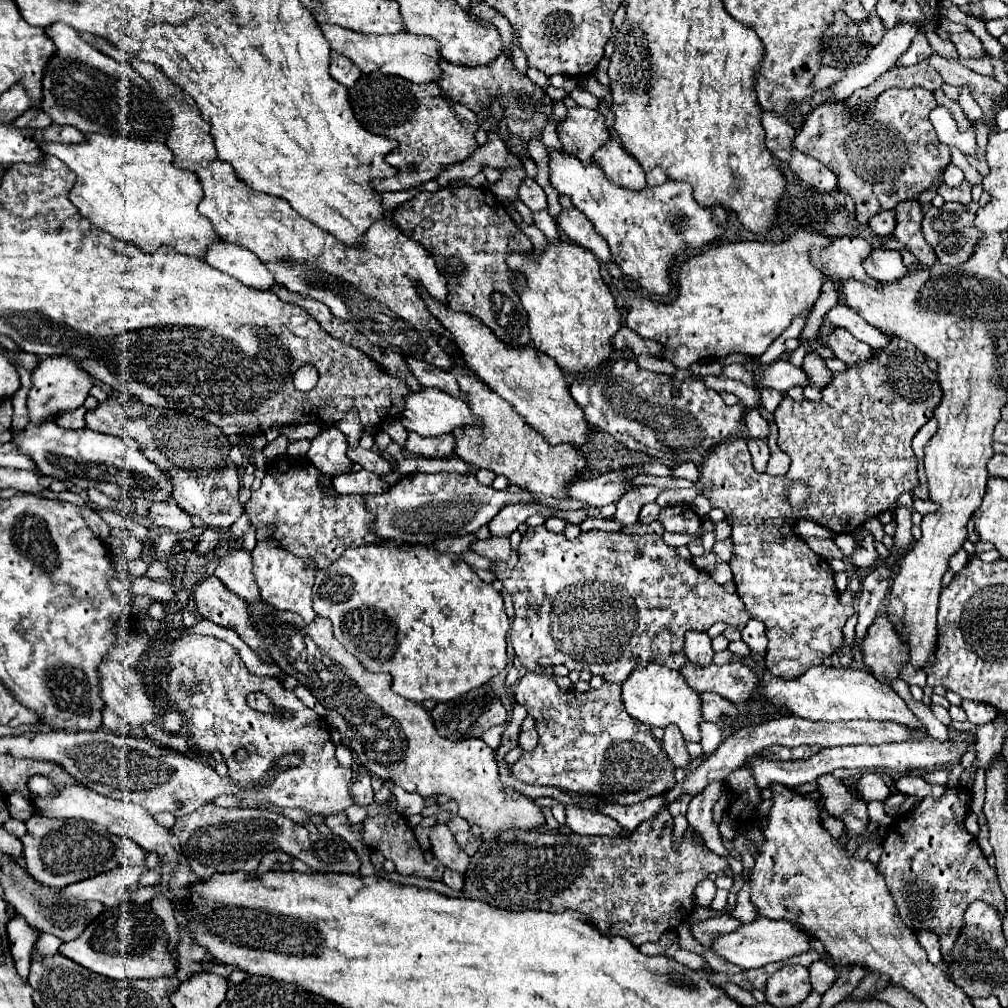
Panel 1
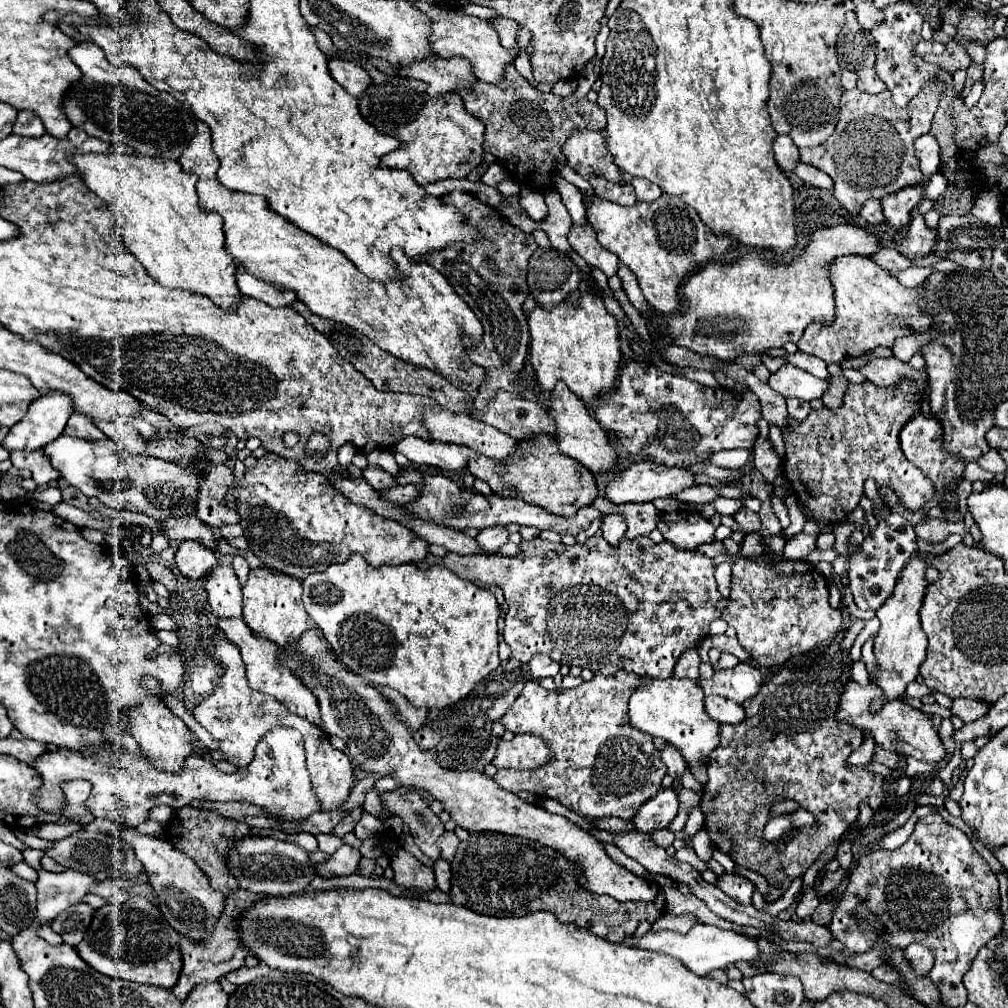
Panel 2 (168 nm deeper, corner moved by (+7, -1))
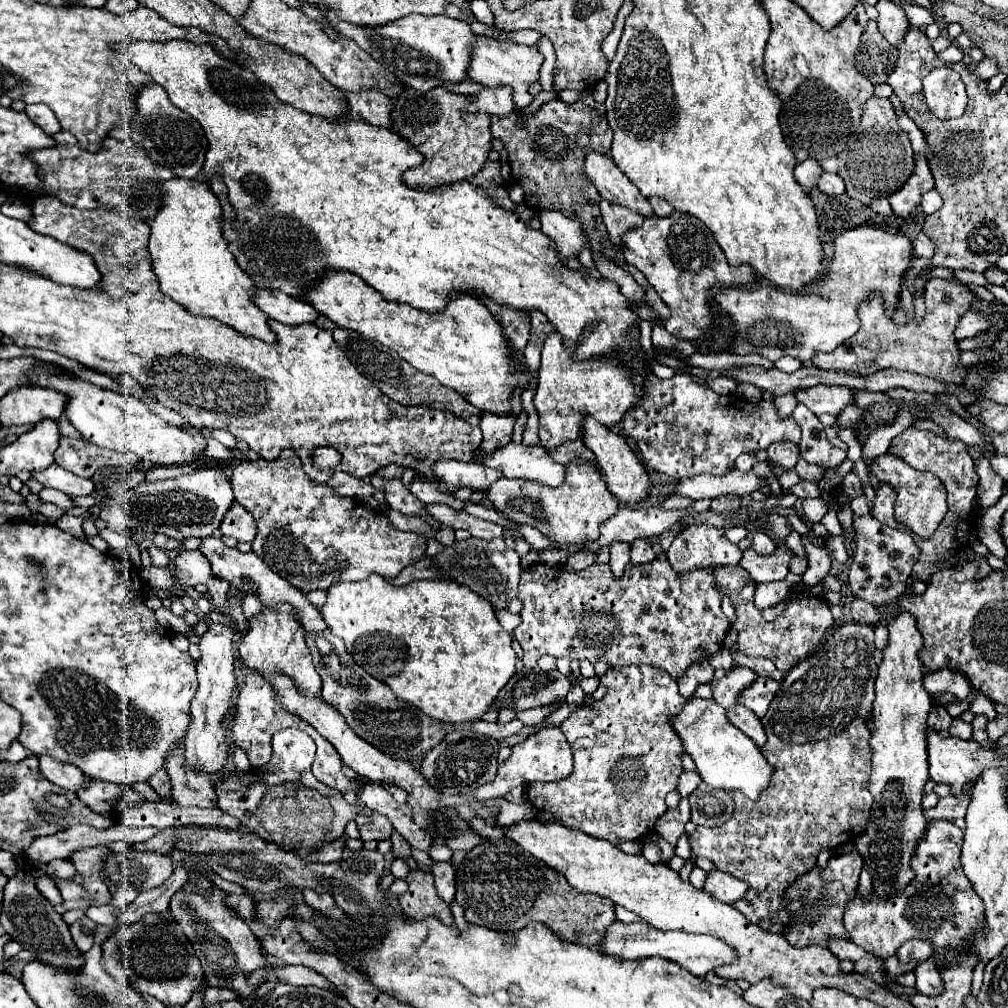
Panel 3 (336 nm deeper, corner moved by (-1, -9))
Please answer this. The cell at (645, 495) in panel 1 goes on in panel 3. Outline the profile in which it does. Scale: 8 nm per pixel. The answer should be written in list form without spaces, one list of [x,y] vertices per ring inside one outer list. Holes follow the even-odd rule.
[[[613,543],[613,545],[611,545],[609,567],[611,567],[611,573],[613,573],[617,579],[623,575],[627,563],[629,563],[629,543]]]

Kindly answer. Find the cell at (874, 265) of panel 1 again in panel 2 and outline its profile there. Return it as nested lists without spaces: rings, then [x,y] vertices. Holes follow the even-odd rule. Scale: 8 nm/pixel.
[[[879,249],[875,253],[875,257],[871,257],[871,261],[879,263],[879,267],[889,271],[891,275],[897,275],[899,271],[903,271],[911,265],[911,261],[903,255],[899,255],[899,251],[895,251],[895,249]]]

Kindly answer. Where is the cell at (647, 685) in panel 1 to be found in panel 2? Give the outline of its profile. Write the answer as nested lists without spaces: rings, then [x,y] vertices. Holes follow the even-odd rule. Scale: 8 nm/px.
[[[649,679],[647,685],[637,687],[629,697],[629,723],[653,737],[661,737],[673,743],[691,765],[693,777],[705,785],[707,783],[707,755],[719,745],[719,723],[709,719],[703,707],[703,691],[697,681],[689,679]]]

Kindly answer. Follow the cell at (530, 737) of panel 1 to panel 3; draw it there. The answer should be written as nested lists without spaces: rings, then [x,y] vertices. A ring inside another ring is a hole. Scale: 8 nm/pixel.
[[[547,727],[529,735],[523,743],[517,743],[511,751],[511,757],[497,769],[497,777],[491,783],[479,787],[475,793],[467,793],[467,795],[475,795],[479,801],[485,801],[491,797],[503,797],[513,787],[523,787],[533,781],[565,779],[567,775],[571,775],[571,767],[573,767],[573,757],[565,735],[559,731],[559,727]]]

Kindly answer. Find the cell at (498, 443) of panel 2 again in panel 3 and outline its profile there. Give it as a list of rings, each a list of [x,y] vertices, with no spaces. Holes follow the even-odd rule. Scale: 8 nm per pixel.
[[[509,443],[481,461],[491,469],[501,471],[507,479],[527,479],[549,487],[559,487],[565,479],[565,465],[555,463],[541,445],[527,447],[523,443]]]

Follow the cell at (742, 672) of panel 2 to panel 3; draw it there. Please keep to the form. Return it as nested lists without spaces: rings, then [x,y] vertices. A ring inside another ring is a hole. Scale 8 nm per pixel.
[[[759,677],[749,689],[745,689],[741,693],[739,703],[749,707],[757,717],[763,717],[767,713],[767,707],[769,707],[769,703],[775,697],[779,687],[781,687],[779,681],[769,679],[769,677]]]

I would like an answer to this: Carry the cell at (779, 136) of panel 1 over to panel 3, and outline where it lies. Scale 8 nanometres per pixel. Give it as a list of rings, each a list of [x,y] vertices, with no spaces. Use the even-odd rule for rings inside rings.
[[[807,159],[795,167],[795,179],[799,181],[799,185],[805,187],[805,191],[811,191],[813,187],[817,187],[821,173],[823,169],[815,159]]]

